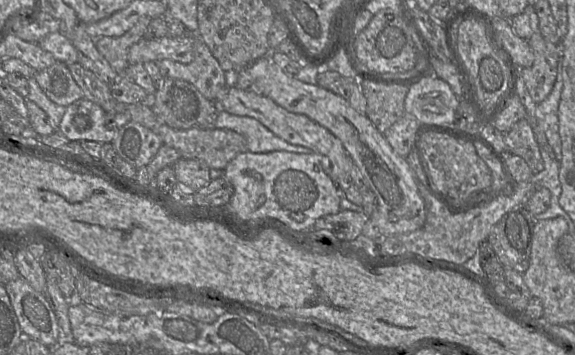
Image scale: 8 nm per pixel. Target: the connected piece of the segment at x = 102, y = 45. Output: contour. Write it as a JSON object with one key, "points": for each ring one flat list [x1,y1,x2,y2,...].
{"points":[[143,16,122,36,102,37,96,40,96,48,118,74,123,74,129,65,127,60,129,49,144,38,151,20,152,18]]}

